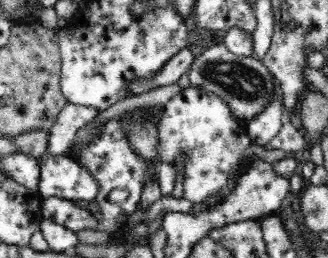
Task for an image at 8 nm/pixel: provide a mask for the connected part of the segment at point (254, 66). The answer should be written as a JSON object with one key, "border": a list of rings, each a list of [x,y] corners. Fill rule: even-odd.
{"border":[[[223,43],[208,47],[203,54],[194,57],[190,66],[189,81],[192,87],[201,88],[221,96],[227,101],[232,114],[237,118],[252,120],[258,116],[271,101],[272,89],[276,87],[282,95],[280,81],[268,70],[268,67],[253,56],[238,56]]]}

